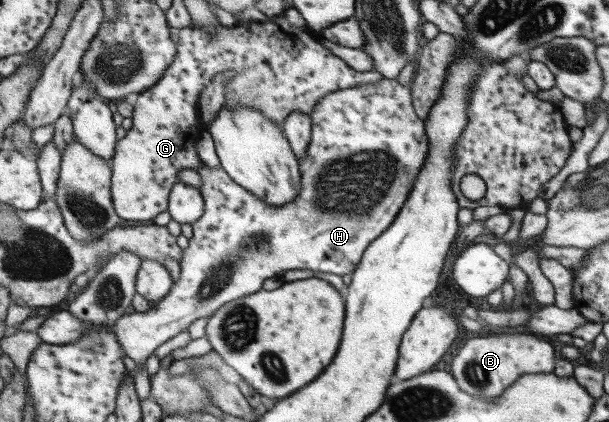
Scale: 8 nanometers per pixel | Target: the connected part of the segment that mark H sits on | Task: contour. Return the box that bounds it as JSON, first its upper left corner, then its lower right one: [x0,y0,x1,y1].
[112,78,428,367]

